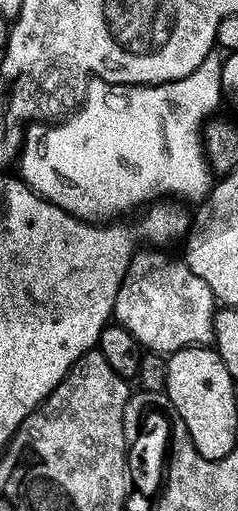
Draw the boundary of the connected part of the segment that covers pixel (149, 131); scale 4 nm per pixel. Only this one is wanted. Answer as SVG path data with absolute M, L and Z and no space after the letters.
M216 54L207 56L202 62L202 66L198 66L198 70L194 70L177 80L168 80L165 84L108 84L105 80L89 79L87 96L84 99L83 107L67 122L57 123L55 125L57 128L52 128L45 134L44 152L40 148L35 148L32 144L25 143L23 145L18 157L18 165L20 164L19 179L23 180L33 192L44 197L50 203L58 205L62 210L66 210L71 216L89 222L112 222L123 217L120 216L123 212L128 212L131 208L138 207L139 204L148 206L161 198L179 198L184 202L189 202L188 200L203 201L204 197L211 192L214 183L214 173L208 167L208 158L204 154L202 129L209 117L215 113L212 111L219 106L220 96L222 97L220 87L220 65L222 60L218 56Z

